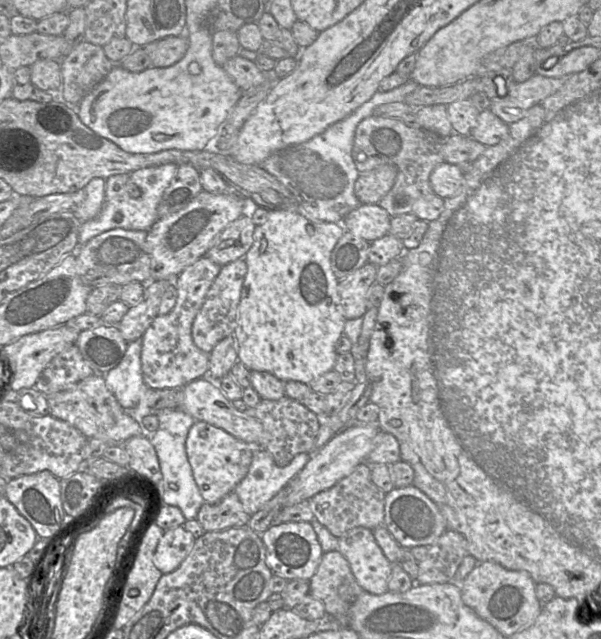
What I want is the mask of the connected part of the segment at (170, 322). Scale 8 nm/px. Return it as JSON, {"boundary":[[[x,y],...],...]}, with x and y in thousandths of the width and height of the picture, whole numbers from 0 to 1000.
{"boundary":[[[338,401],[309,418],[288,438],[295,455],[291,479],[281,490],[261,493],[236,526],[236,588],[250,609],[303,609],[326,593],[348,590],[349,552],[336,549],[324,540],[318,516],[321,502],[368,418]]]}

